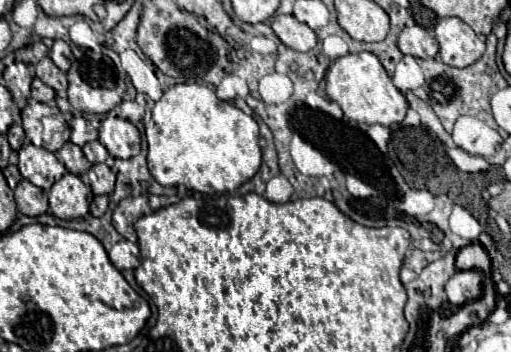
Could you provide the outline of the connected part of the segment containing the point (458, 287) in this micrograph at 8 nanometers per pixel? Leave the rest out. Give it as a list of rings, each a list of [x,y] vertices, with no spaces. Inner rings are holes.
[[[458,271],[446,283],[446,295],[452,305],[464,305],[480,297],[480,271]]]

